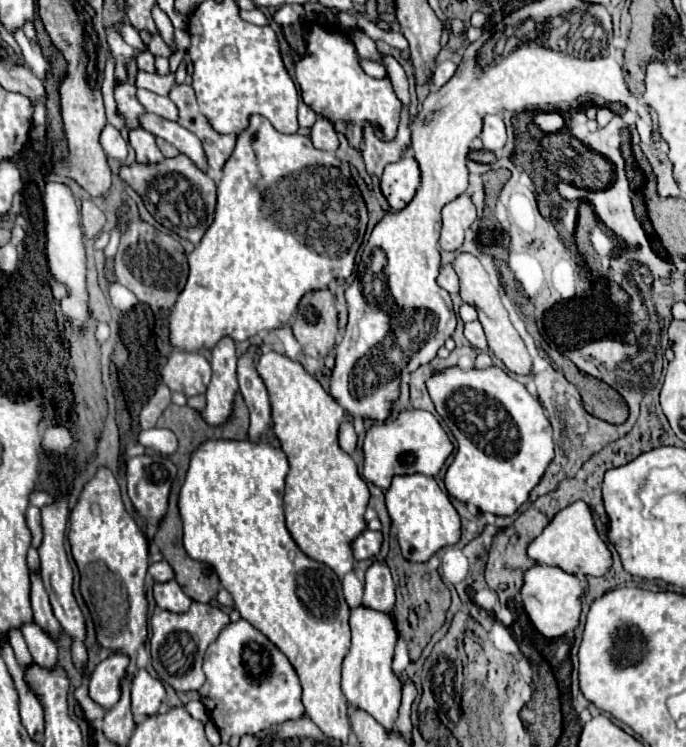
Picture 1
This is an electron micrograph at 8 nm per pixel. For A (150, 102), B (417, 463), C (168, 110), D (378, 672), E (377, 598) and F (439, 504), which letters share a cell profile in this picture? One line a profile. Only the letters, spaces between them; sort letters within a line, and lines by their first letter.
A C
B
D
E
F

